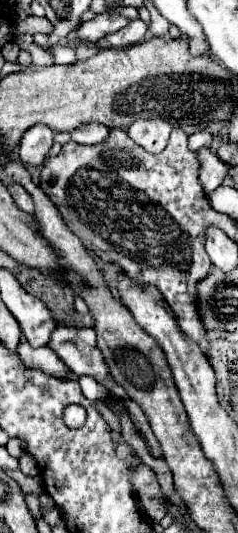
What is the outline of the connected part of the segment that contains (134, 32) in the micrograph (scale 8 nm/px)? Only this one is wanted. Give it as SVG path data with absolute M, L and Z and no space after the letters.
M132 19L124 29L116 31L114 35L106 35L102 41L112 49L126 49L130 45L140 43L146 37L146 23L142 19Z

